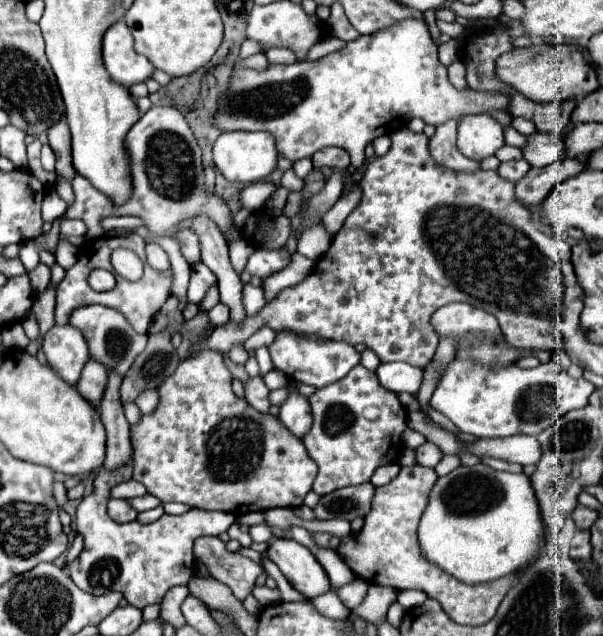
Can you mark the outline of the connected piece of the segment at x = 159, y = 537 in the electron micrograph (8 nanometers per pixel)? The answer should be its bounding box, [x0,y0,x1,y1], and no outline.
[67,461,235,609]

